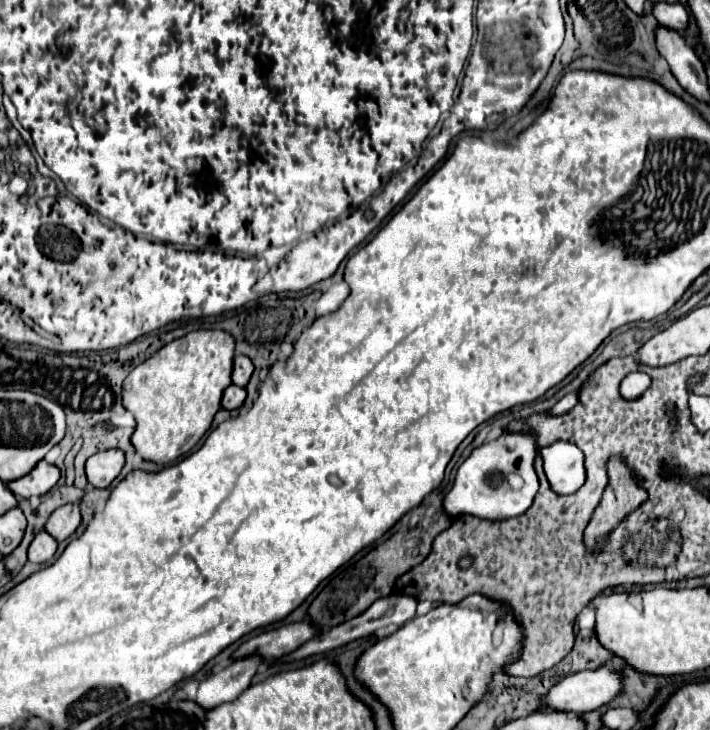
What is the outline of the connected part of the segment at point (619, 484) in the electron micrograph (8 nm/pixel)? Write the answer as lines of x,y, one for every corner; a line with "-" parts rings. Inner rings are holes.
612,458
608,462
608,474
610,474
610,486
604,492
602,504
596,508
588,528
586,528
586,548
596,550
602,540
608,536
608,532
632,510
636,510
648,494
644,494
644,488
636,484
636,478
624,464
620,464
620,458

